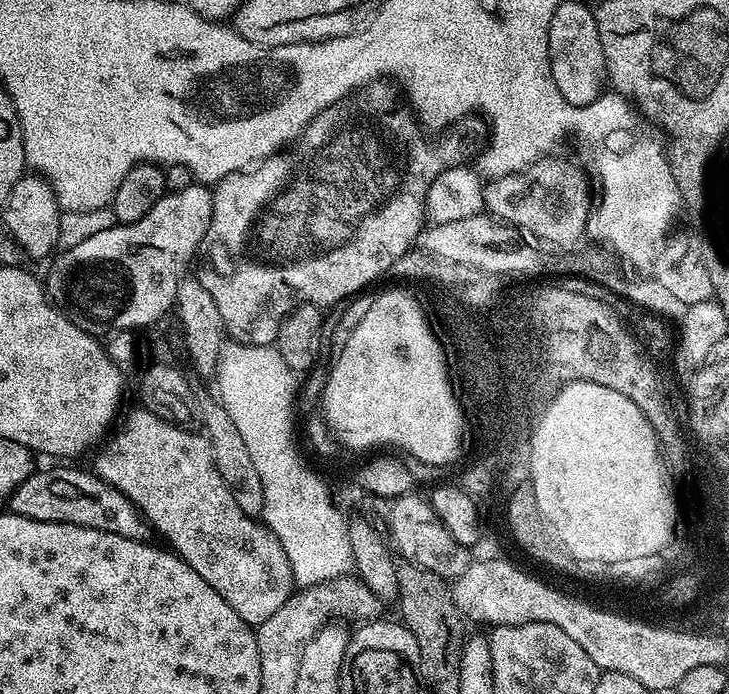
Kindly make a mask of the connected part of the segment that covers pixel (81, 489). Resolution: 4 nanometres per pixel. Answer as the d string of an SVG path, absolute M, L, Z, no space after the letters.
M44 468L41 472L40 469L33 471L32 476L14 490L6 508L22 518L106 530L127 540L147 541L148 532L150 534L148 521L130 502L130 498L126 498L126 494L107 484L92 470L83 472L80 468Z

